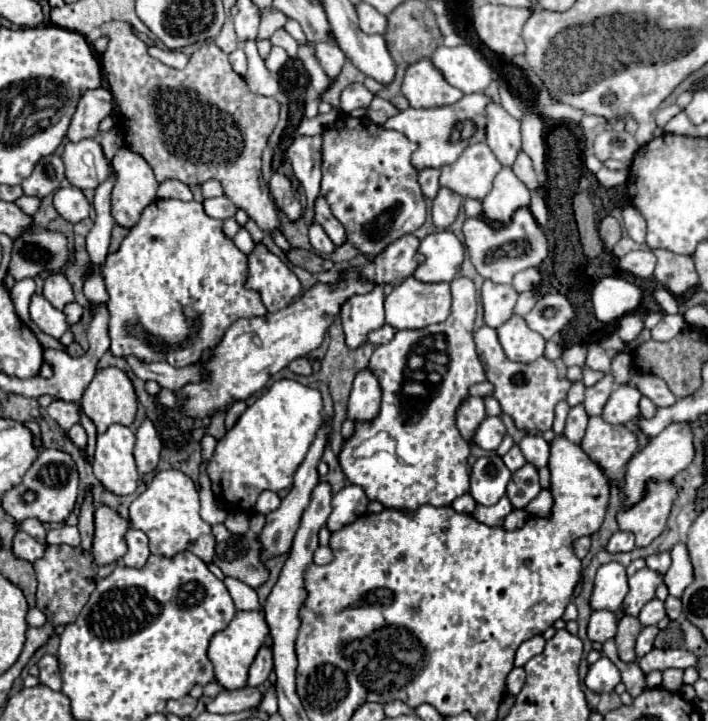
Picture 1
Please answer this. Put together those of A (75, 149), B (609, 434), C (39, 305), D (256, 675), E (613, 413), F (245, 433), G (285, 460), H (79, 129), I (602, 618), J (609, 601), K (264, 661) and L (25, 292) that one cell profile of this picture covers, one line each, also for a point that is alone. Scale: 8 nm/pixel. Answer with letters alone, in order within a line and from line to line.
A
B
C
D K
E
F G
H
I
J
L

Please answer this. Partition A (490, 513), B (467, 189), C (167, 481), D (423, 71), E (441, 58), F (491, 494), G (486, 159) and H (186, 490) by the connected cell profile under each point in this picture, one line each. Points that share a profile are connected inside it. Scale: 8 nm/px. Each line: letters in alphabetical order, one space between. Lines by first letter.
A
B G
C H
D
E
F

